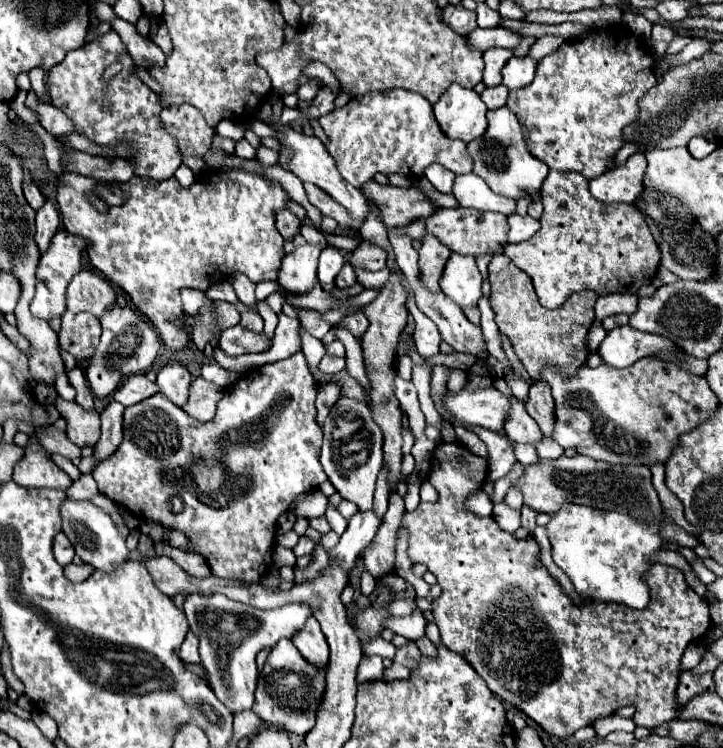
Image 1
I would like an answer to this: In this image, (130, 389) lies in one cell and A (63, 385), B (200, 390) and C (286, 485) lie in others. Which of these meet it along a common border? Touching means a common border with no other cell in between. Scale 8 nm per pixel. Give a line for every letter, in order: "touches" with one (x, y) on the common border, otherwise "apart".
A: apart
B: apart
C: touches (142, 399)

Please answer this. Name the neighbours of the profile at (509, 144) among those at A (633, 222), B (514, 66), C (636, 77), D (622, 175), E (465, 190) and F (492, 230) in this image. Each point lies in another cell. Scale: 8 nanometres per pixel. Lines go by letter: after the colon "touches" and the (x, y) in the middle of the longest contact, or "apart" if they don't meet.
A: touches (542, 183)
B: apart
C: touches (523, 138)
D: apart
E: touches (492, 189)
F: apart

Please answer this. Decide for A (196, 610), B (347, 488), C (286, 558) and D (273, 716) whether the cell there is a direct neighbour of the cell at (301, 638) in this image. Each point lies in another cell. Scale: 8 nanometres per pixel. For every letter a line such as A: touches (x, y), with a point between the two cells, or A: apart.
A: touches (303, 627)
B: apart
C: apart
D: touches (304, 657)

